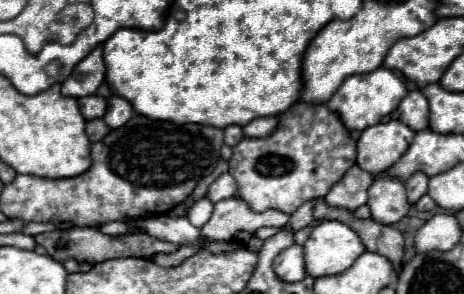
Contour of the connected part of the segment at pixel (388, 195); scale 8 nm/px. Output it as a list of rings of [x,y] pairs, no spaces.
[[[385,177],[375,179],[369,187],[369,201],[371,219],[383,225],[393,225],[399,219],[403,219],[409,211],[405,185],[399,179]]]

